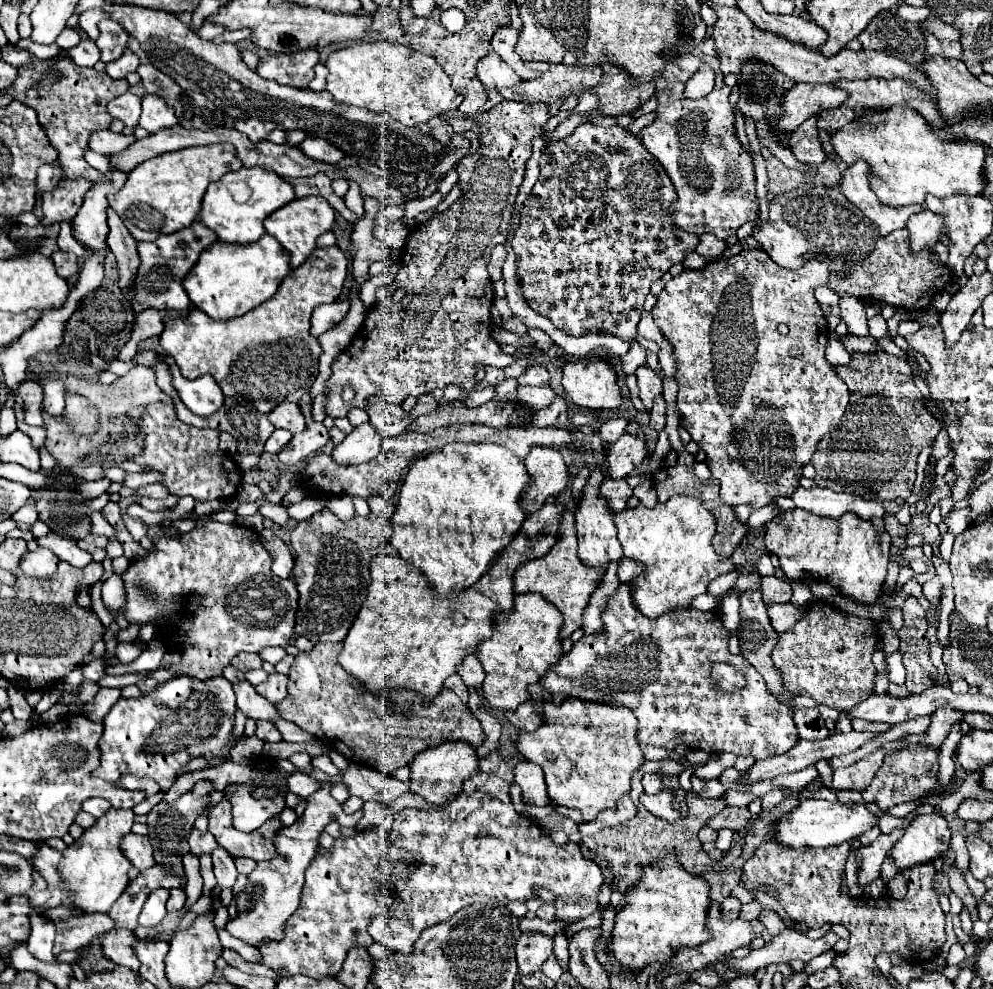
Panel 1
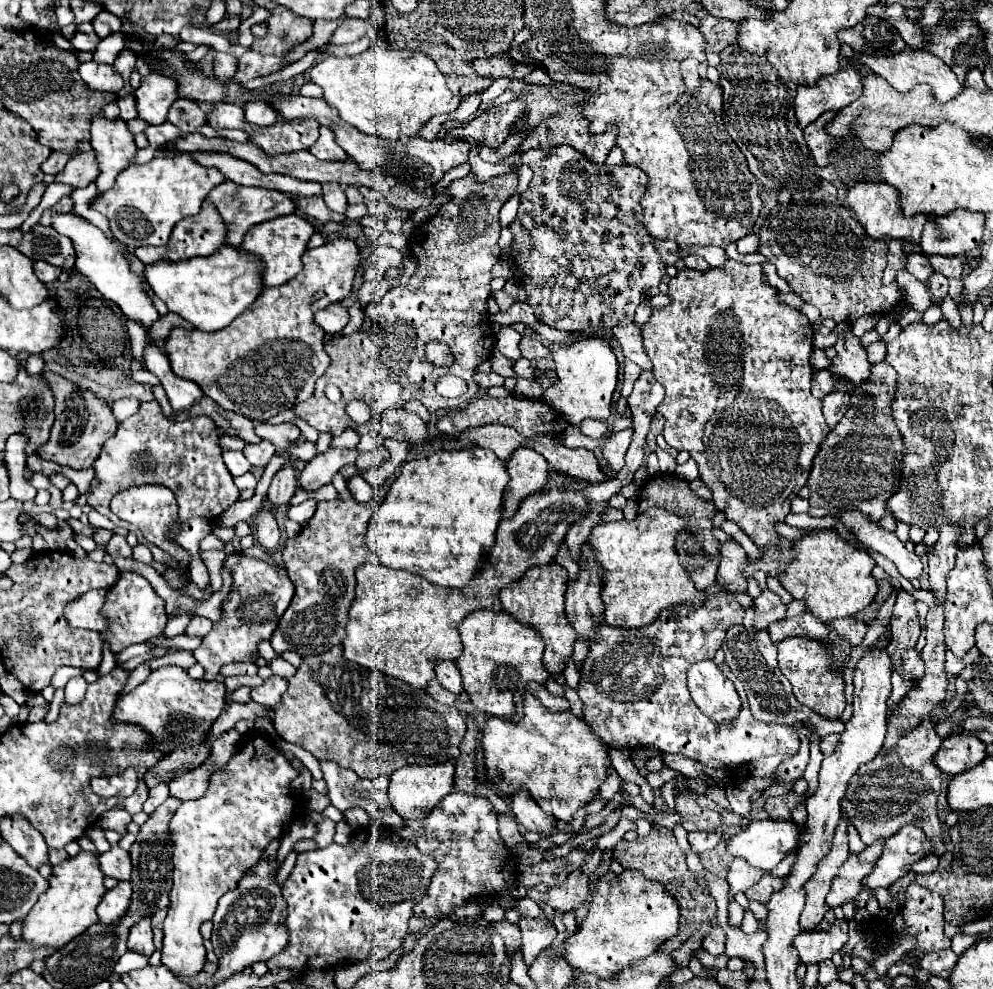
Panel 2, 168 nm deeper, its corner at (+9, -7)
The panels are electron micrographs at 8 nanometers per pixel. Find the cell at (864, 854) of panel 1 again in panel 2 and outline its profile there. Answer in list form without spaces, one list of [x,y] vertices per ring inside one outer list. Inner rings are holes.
[[[849,854],[847,862],[839,868],[839,874],[833,878],[831,892],[827,894],[827,906],[839,906],[855,900],[863,890],[863,878],[869,876],[873,862],[859,860],[857,854]]]

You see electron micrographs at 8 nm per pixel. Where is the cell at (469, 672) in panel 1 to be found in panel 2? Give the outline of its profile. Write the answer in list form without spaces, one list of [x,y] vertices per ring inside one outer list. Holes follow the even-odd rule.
[[[445,660],[445,662],[439,662],[439,664],[437,664],[435,672],[437,672],[437,682],[439,682],[441,686],[445,686],[449,692],[453,692],[453,694],[459,696],[459,694],[463,694],[465,690],[463,690],[461,674],[459,674],[459,670],[457,670],[455,666],[457,666],[455,662]]]

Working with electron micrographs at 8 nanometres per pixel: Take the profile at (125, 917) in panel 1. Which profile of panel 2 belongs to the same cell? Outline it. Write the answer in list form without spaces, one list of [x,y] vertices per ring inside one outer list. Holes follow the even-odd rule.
[[[119,882],[113,890],[107,890],[101,904],[97,906],[97,916],[101,924],[117,924],[125,918],[125,910],[129,910],[129,898],[133,894],[131,882]]]

